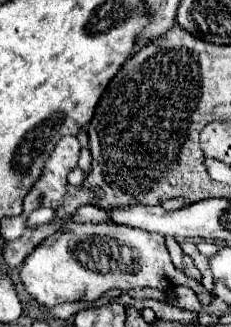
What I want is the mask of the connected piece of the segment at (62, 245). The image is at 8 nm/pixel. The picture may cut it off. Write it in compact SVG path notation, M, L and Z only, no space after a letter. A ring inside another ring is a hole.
M68 224L62 234L46 238L38 248L24 260L20 268L20 280L28 294L34 296L42 306L56 306L64 302L94 302L112 288L128 292L132 288L154 288L170 290L176 286L190 288L200 304L210 304L214 294L206 290L198 280L186 276L174 268L170 254L164 246L164 236L146 232L140 228L118 226L118 224Z

